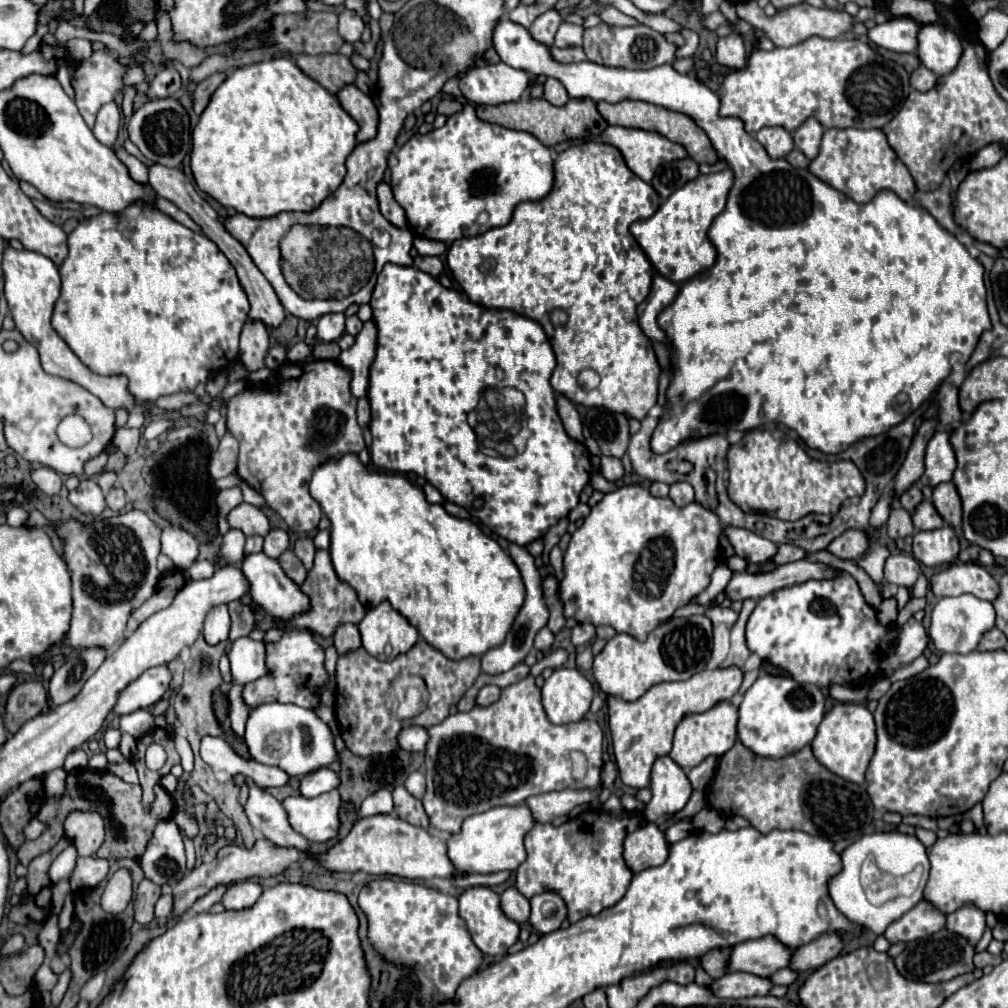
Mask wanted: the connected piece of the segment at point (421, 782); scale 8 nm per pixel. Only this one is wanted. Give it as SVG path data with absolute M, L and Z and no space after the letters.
M412 772L406 780L406 790L414 796L414 798L422 798L424 792L426 792L426 780L424 780L424 774L422 772Z

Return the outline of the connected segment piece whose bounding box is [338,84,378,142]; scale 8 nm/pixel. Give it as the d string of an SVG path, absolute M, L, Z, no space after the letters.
M354 84L342 88L338 92L338 100L342 104L342 108L356 120L356 124L360 126L356 140L358 142L368 142L376 136L376 128L378 128L378 110L376 104L362 94Z

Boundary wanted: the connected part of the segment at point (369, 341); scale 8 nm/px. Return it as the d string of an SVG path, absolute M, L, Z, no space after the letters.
M370 320L356 336L356 344L338 356L338 362L352 372L350 392L356 398L362 398L366 394L366 376L374 360L374 344L376 344L376 328L374 320Z

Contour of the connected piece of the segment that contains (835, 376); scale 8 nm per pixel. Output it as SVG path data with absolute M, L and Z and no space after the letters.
M502 18L494 30L494 48L500 56L500 60L512 68L530 72L534 76L544 74L544 76L558 78L566 86L570 98L590 98L594 102L604 100L604 102L612 102L612 104L622 102L622 100L644 100L644 102L662 106L666 110L682 112L682 114L690 116L708 134L718 156L724 158L728 162L728 166L734 170L734 186L728 192L726 208L714 218L714 222L708 230L708 240L716 248L714 266L704 270L702 274L696 274L688 282L684 282L680 286L676 300L658 314L658 326L664 330L666 340L672 346L672 360L674 362L672 362L672 380L666 390L666 404L664 404L666 414L660 418L660 422L652 434L652 442L650 442L650 448L654 452L664 454L664 452L676 448L678 444L682 444L684 440L700 440L700 438L714 436L714 434L726 434L730 430L748 432L748 430L754 430L766 422L782 422L784 426L796 430L798 436L810 448L818 448L826 454L844 452L850 444L854 444L854 440L860 440L866 436L878 436L878 432L886 432L886 428L892 428L892 426L900 424L906 416L910 416L936 390L936 386L950 374L950 370L952 370L950 356L954 352L958 352L962 356L960 360L968 360L974 346L978 344L980 334L984 330L992 328L990 318L988 318L988 310L986 310L986 288L984 288L982 264L976 258L972 258L968 254L968 250L948 230L944 230L924 208L906 204L890 190L878 192L866 204L856 204L854 200L850 200L842 192L838 192L832 186L818 180L808 170L796 170L784 158L772 160L766 154L766 150L758 144L758 140L754 140L742 128L740 120L718 116L718 96L708 86L704 86L702 82L690 78L686 74L678 74L670 64L662 64L662 66L656 66L650 70L606 68L606 66L600 66L600 64L594 64L588 60L576 62L576 64L558 64L556 60L552 60L548 46L538 44L526 28L510 22L508 18Z

